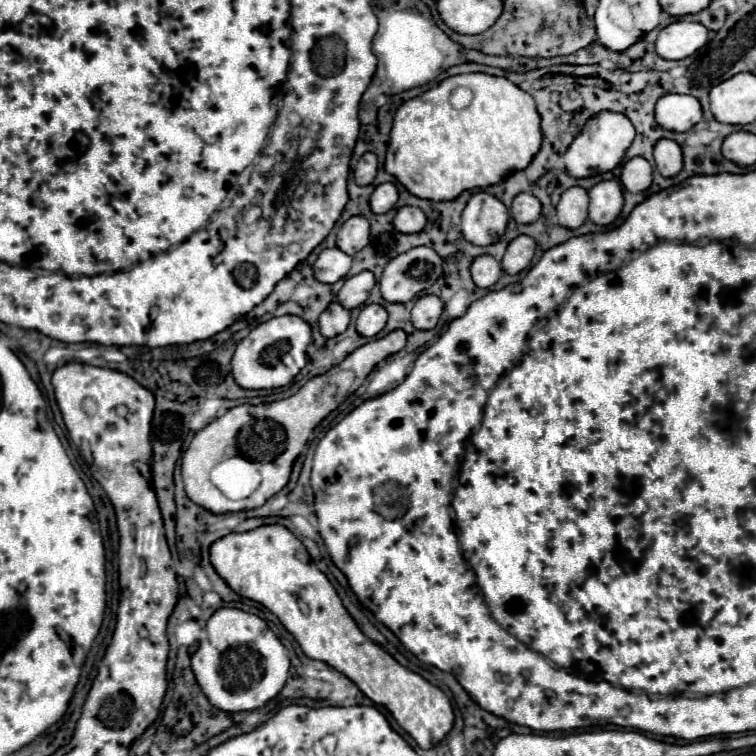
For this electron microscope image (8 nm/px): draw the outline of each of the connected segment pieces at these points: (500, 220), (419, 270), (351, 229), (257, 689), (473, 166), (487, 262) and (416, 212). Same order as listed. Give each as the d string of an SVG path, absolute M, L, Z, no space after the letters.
M476 192L462 210L462 236L478 246L496 242L508 224L508 208L488 192Z
M416 246L388 262L380 278L386 302L408 302L418 292L428 290L442 276L444 260L428 246Z
M352 216L340 226L336 246L346 254L356 254L370 244L370 222L364 216Z
M238 608L216 610L206 624L206 638L192 656L192 672L210 704L222 712L262 708L286 684L290 660L282 642L254 614Z
M458 74L444 78L428 92L406 100L394 114L384 168L414 196L426 200L454 200L464 190L498 184L508 174L526 168L540 150L540 114L530 94L508 78L490 74Z
M478 256L472 262L472 278L480 288L490 288L502 274L502 264L494 256Z
M402 206L394 216L394 228L404 234L420 232L426 226L426 216L416 206Z

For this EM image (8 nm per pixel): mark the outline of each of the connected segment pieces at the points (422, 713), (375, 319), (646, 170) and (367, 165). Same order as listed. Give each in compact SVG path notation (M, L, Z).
M272 524L250 532L232 532L210 546L210 564L236 594L260 602L276 614L308 658L322 660L342 672L374 704L384 706L422 750L436 746L450 732L454 712L448 696L438 686L400 666L360 632L330 580L314 566L302 542L288 528Z
M368 304L362 308L356 320L356 330L360 336L372 338L386 326L386 320L388 320L388 312L380 304Z
M630 158L622 164L620 182L628 192L642 192L652 184L652 166L644 158Z
M366 152L360 160L358 166L354 170L354 180L358 186L368 186L372 184L372 180L376 178L376 168L378 168L378 160L372 152Z

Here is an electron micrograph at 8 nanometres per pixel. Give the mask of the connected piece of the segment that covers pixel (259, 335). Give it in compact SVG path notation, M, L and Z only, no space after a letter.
M280 316L258 324L238 346L232 356L232 376L242 388L280 388L306 364L306 348L312 342L312 328L300 316Z

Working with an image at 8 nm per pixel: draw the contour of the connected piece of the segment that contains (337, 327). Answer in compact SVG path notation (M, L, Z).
M332 302L320 316L320 332L324 338L334 338L342 334L350 324L350 312L340 304Z

